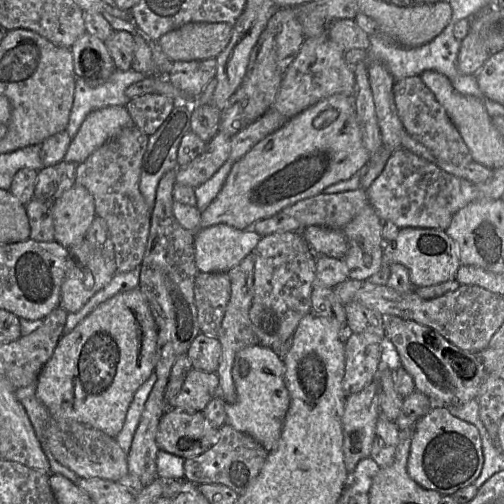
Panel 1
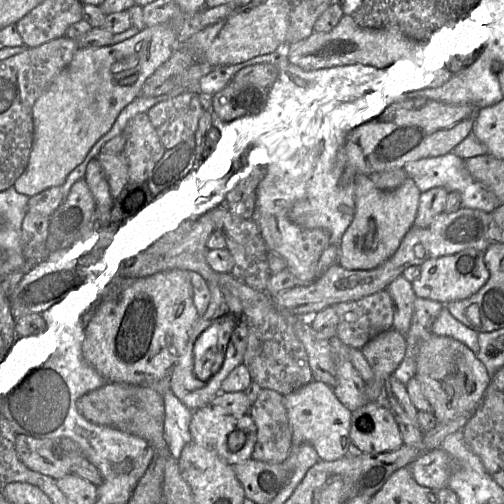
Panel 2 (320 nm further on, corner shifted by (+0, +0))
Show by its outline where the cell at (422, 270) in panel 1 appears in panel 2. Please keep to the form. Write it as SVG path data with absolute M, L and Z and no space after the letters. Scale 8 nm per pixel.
M474 248L427 259L419 267L419 277L411 282L415 295L420 298L438 301L443 305L471 297L486 284L490 277L483 251Z

